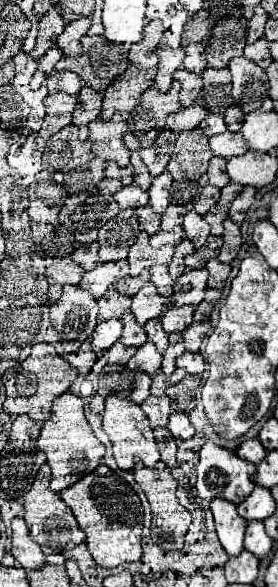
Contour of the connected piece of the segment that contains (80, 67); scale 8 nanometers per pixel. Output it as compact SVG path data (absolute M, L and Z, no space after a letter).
M83 36L81 44L83 54L59 60L55 70L73 70L87 86L105 92L105 88L129 66L127 52L131 44L115 44L105 36Z

